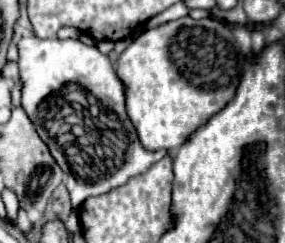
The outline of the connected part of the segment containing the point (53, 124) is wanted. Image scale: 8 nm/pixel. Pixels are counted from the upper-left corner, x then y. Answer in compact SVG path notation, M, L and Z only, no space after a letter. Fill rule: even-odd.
M30 35L30 37L22 37L22 39L18 41L18 53L20 53L20 59L18 59L20 79L22 79L22 83L24 83L24 87L22 87L22 107L26 109L30 121L34 123L34 127L36 127L40 139L48 145L52 157L54 157L54 159L58 161L58 165L64 169L64 185L68 187L68 193L70 193L70 199L72 199L72 207L74 207L74 209L80 209L80 205L82 205L88 197L104 195L104 193L108 193L108 191L112 191L112 189L116 189L116 187L122 187L124 183L128 183L128 179L132 179L132 177L144 173L150 165L154 165L156 161L160 161L160 159L166 155L164 149L160 149L160 151L148 151L148 149L142 147L142 143L140 143L140 139L138 139L138 135L136 135L136 129L134 129L134 125L132 125L132 121L128 119L128 113L126 113L126 85L124 85L124 83L120 81L120 77L116 75L116 71L114 71L110 59L108 59L106 55L102 55L94 45L92 45L92 47L90 47L90 45L84 45L84 43L80 43L78 39L64 39L64 41L62 41L62 39L38 39L38 37Z

